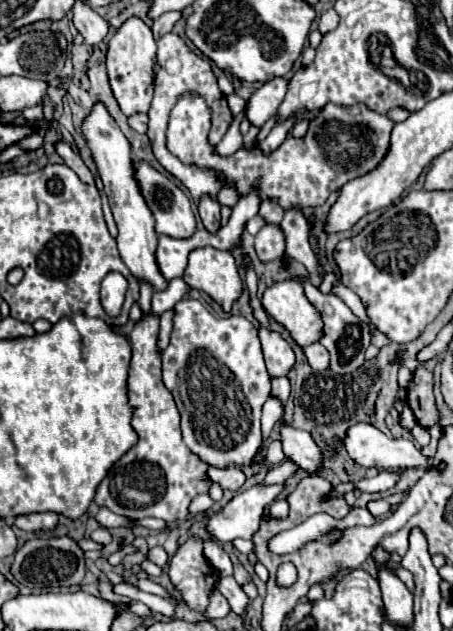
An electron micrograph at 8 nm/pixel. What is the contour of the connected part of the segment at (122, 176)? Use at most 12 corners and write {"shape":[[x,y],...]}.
{"shape":[[97,102],[83,136],[109,198],[123,262],[163,290],[157,232],[131,144]]}

